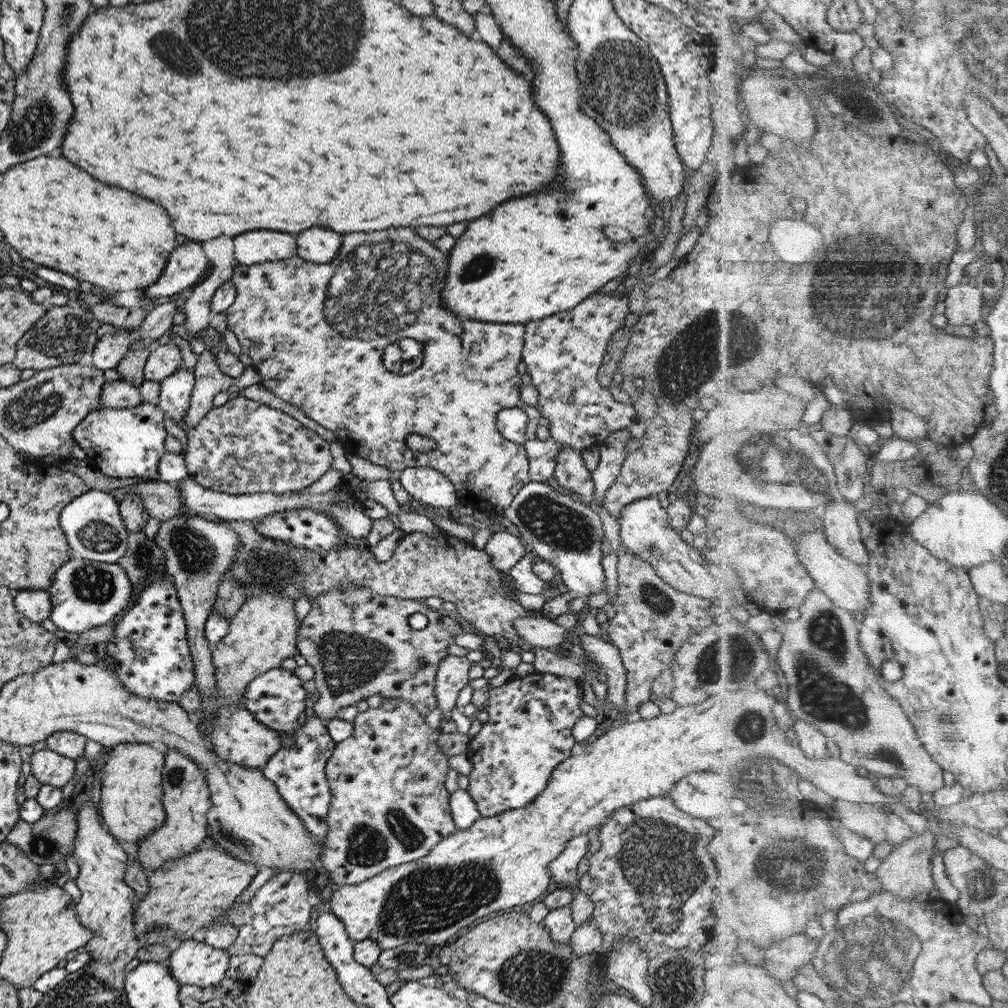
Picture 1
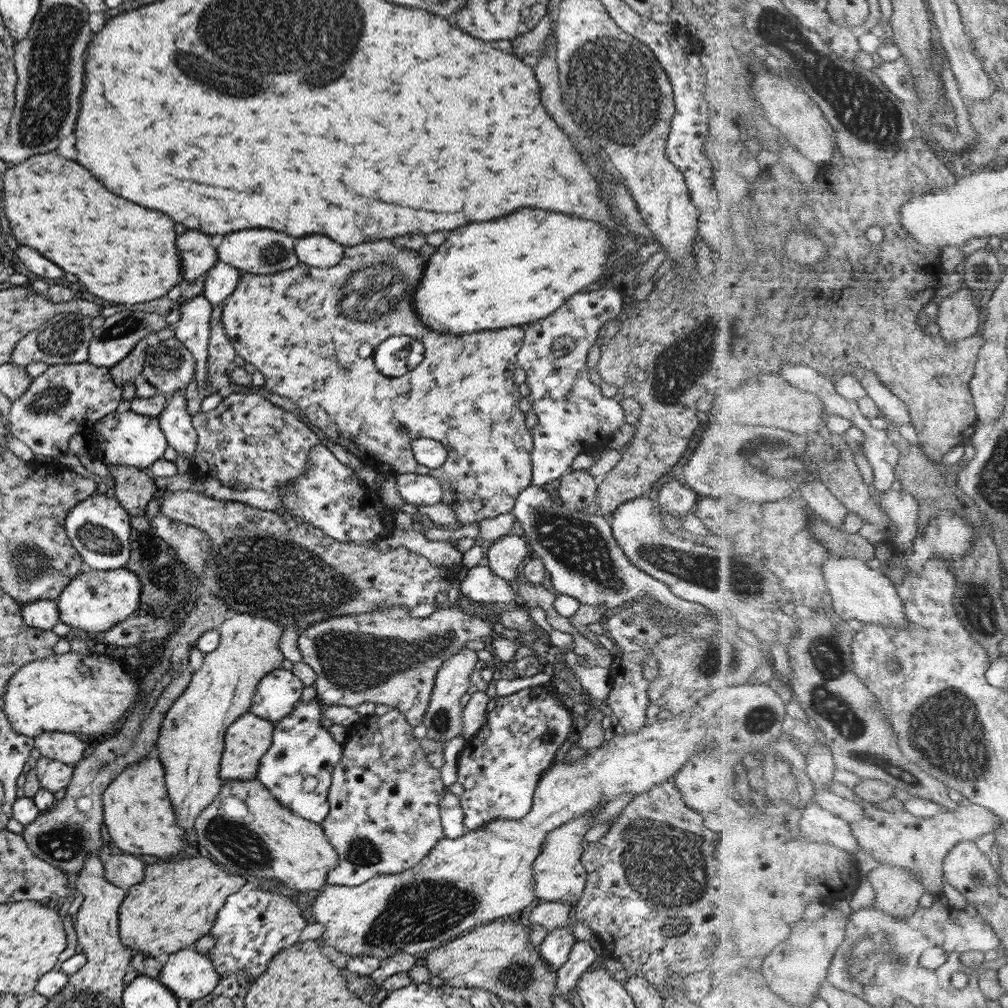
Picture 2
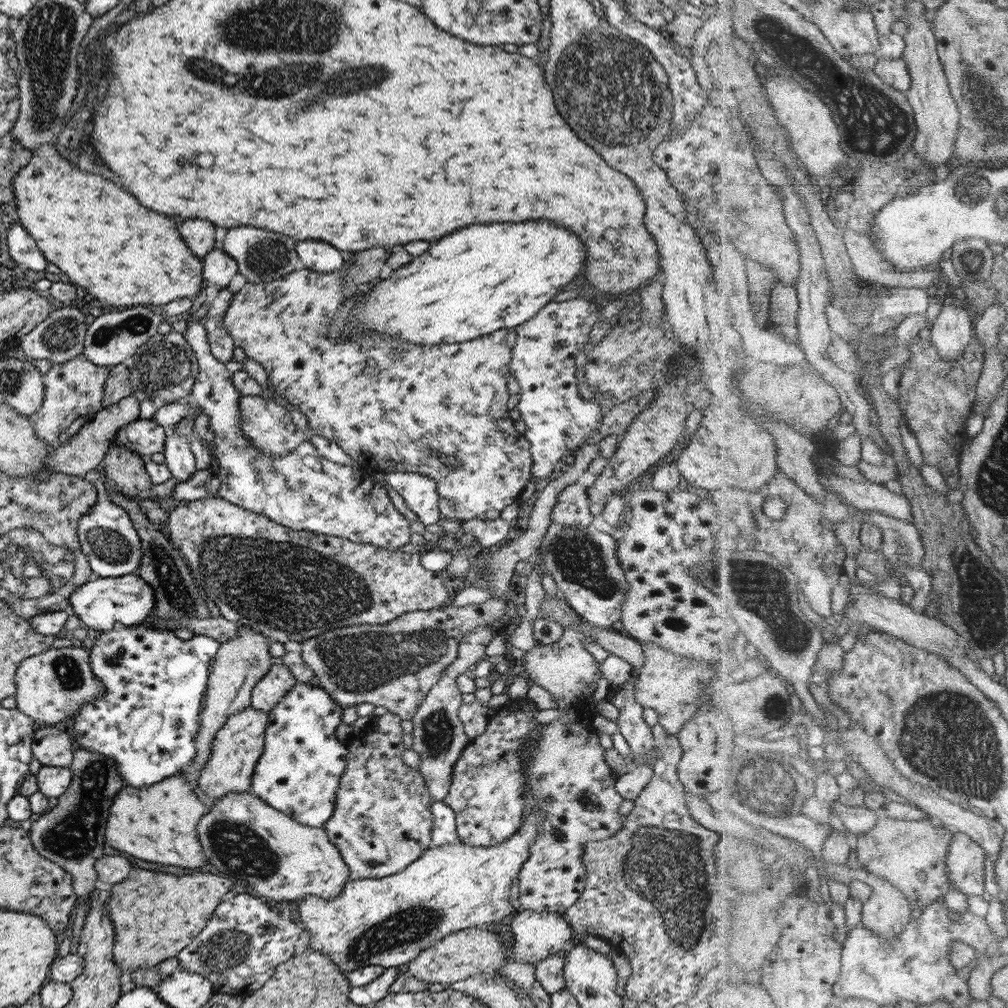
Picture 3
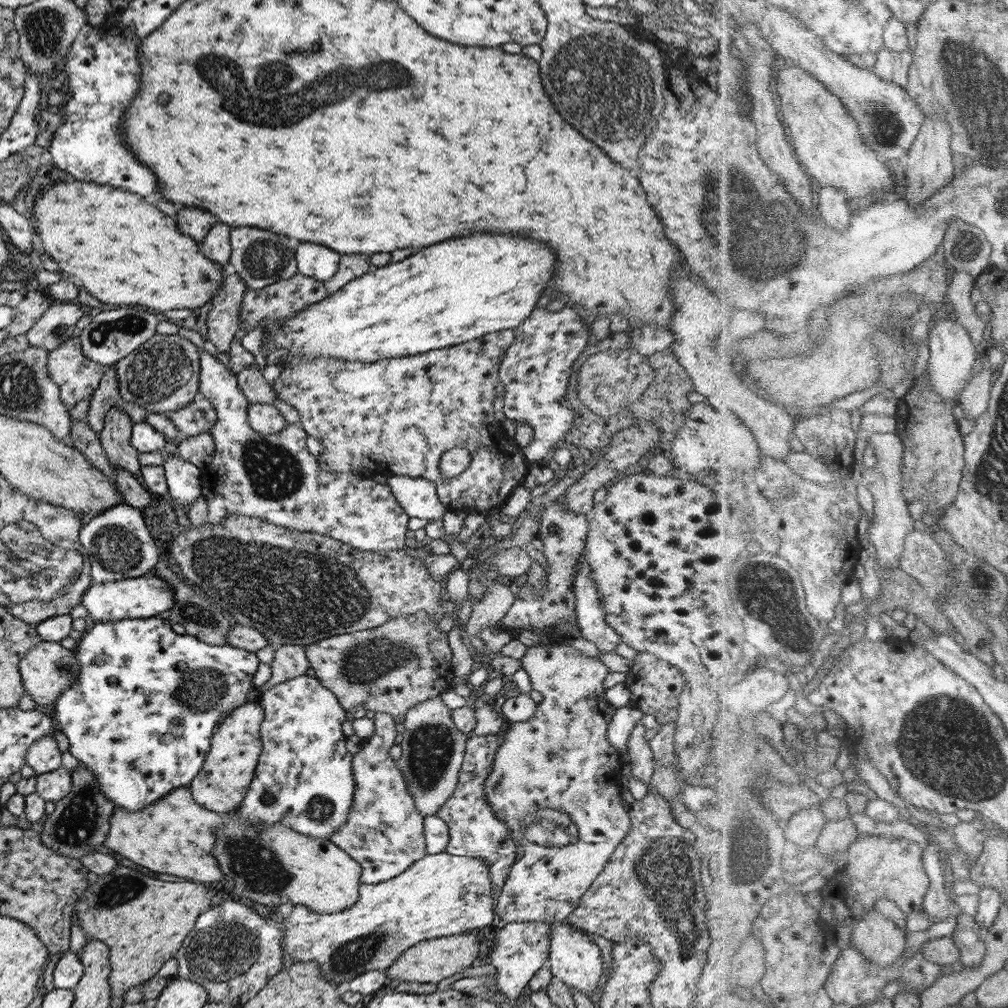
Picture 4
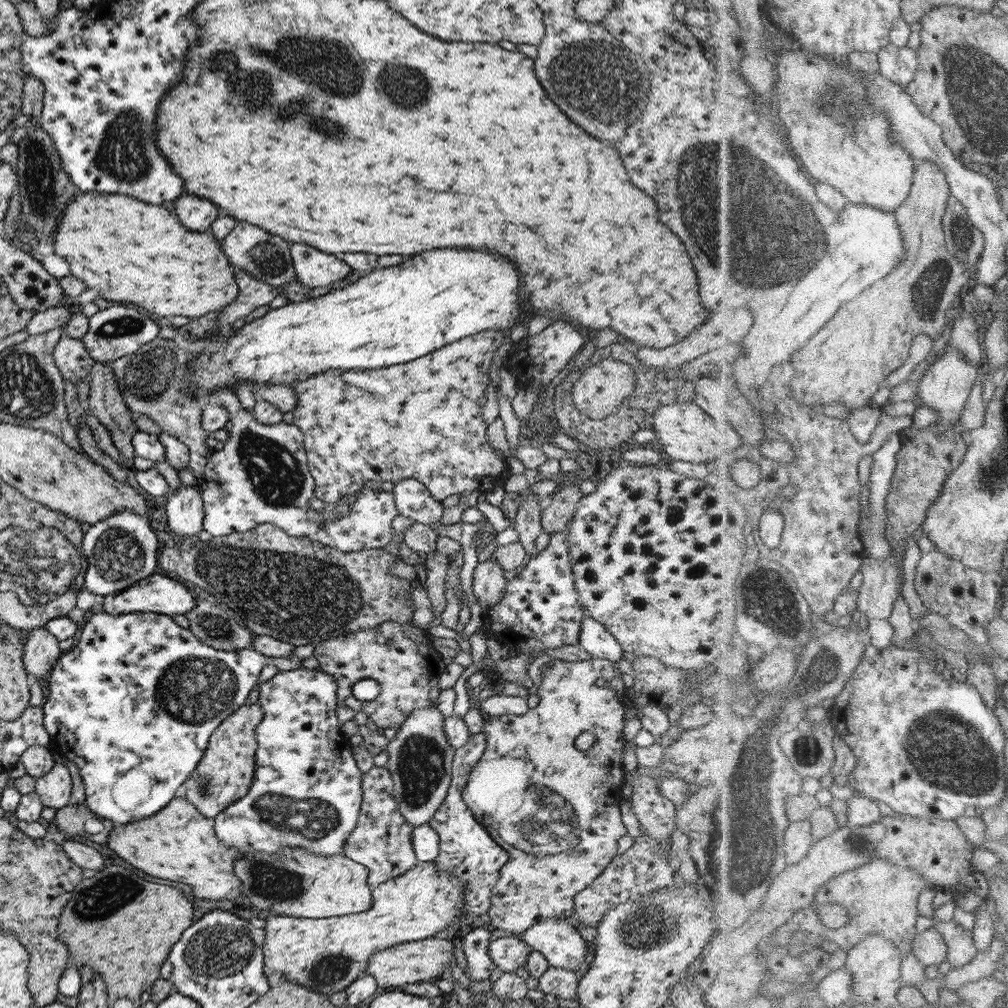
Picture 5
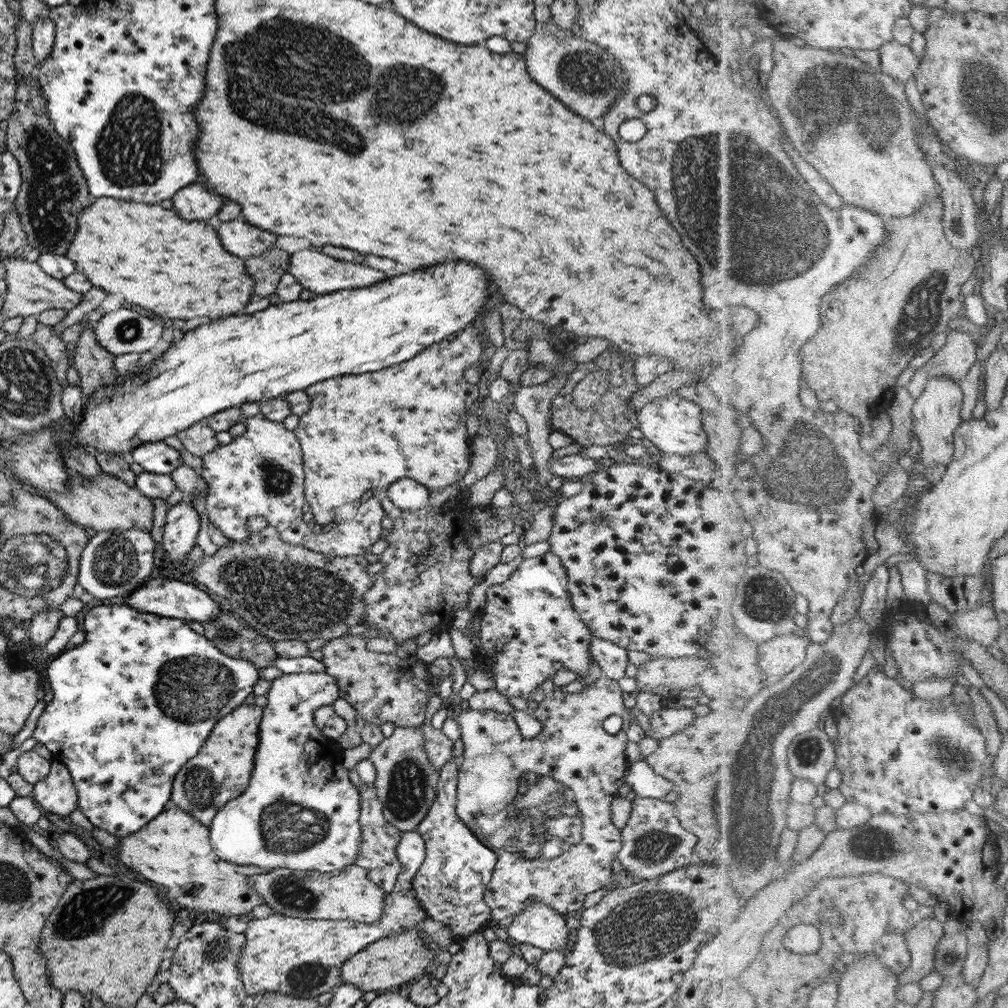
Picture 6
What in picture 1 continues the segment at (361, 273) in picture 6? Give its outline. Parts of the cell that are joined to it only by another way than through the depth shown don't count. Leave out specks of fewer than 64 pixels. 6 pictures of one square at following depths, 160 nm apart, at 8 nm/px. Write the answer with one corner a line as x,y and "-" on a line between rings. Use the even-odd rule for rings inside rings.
309,228
303,230
295,239
296,256
314,262
315,264
323,264
329,262
341,246
341,236
325,230
325,228

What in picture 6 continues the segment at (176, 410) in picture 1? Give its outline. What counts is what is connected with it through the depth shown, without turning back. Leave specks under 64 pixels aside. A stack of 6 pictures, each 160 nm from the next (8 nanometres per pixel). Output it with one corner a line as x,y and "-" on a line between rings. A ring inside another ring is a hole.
179,501
166,510
164,531
159,548
168,554
169,560
166,559
167,562
172,564
185,560
189,550
196,544
197,530
199,530
199,515
189,503

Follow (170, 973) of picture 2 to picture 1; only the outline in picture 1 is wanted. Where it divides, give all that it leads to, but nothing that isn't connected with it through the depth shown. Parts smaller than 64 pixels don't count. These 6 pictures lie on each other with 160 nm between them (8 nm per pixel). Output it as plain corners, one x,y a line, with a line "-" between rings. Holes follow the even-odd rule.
182,940
172,945
165,965
180,986
205,988
217,984
224,977
228,954
224,949
203,942

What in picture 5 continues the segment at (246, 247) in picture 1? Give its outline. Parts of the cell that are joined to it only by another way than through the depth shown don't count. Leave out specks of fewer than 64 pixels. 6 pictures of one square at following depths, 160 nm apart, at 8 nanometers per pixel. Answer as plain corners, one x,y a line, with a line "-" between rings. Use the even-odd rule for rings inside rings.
236,222
233,230
220,242
220,249
234,268
244,270
255,280
260,280
281,290
288,282
296,279
290,259
290,243
277,236
263,232
262,228

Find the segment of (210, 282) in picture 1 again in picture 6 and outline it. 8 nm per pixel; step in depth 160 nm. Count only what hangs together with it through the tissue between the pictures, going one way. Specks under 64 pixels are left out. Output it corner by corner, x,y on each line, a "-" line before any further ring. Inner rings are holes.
259,415
247,417
240,422
245,425
243,434
232,437
229,443
219,445
211,452
207,452
201,460
200,476
208,486
204,507
210,522
209,527
216,528
229,540
243,542
248,535
245,522
252,516
260,516
269,526
277,529
283,542
302,546
307,550
331,557
368,556
371,544
382,537
381,518
385,516
385,511
379,503
380,500
375,496
363,500
365,496
363,492
357,500
337,506
331,514
331,522
317,524
313,518
311,506
309,510
303,508
303,504
307,502
305,502
304,495
302,452
294,431
285,429
281,421
271,422

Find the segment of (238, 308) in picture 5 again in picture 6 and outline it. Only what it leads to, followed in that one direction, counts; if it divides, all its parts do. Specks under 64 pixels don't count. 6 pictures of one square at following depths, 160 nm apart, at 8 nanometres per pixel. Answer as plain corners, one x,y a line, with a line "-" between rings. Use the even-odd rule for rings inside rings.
275,245
261,256
251,256
244,261
246,273
253,281
252,292
257,298
265,298
274,293
280,274
288,268
289,254

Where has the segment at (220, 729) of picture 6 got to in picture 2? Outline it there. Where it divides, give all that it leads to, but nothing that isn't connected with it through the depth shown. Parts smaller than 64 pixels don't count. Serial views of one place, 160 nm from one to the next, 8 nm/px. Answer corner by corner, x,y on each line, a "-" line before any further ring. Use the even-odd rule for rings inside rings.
250,712
241,713
224,732
223,750
220,756
218,777
224,783
226,780
251,780
255,778
259,759
269,748
272,741
273,724

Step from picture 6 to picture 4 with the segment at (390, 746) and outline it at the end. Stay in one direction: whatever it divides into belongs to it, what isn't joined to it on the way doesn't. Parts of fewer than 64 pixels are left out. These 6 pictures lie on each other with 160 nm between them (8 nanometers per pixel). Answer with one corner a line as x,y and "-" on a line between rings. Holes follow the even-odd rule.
437,695
418,702
407,710
403,720
404,731
400,757
395,760
413,798
415,810
423,816
435,815
449,798
458,780
468,736
459,732
450,717
452,699

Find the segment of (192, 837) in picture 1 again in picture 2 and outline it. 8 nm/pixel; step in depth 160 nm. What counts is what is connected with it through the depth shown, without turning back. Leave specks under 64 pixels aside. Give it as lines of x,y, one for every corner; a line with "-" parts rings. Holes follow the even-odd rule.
233,613
216,629
219,633
218,645
209,654
203,655
200,668
187,677
185,690
172,702
162,718
162,723
156,738
158,759
164,770
164,785
167,797
171,801
177,826
193,832
193,822
197,816
216,798
222,785
218,777
220,756
223,750
223,737
227,726
241,713
247,713
251,697
258,680
264,674
280,668
283,655
279,651
279,636
282,626
269,617
253,613

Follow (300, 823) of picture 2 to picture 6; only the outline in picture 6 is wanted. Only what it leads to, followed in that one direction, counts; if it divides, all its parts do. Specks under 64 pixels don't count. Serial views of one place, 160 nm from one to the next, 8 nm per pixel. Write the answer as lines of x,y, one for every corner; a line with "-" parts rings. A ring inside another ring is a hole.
351,864
345,870
319,874
315,870
287,870
277,868
263,875
251,876
253,890
275,915
313,920
352,920
375,922
382,915
386,895
377,885
367,879
367,872

